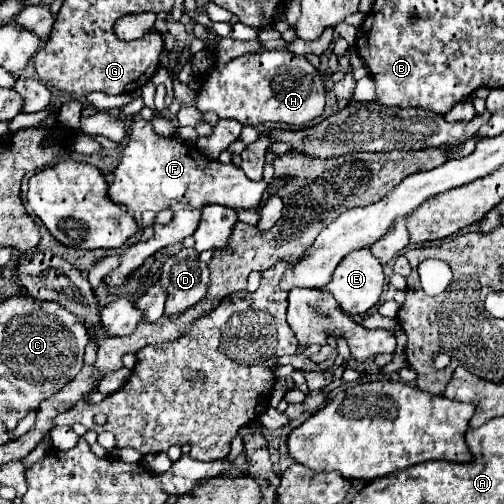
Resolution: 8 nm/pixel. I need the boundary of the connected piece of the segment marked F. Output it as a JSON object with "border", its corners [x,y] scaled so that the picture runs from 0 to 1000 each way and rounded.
{"border":[[[266,226],[262,250],[254,262],[254,278],[242,298],[242,317],[230,329],[230,337],[222,341],[222,365],[218,365],[214,389],[222,393],[222,401],[238,405],[254,421],[290,421],[290,417],[321,421],[329,413],[341,421],[353,421],[353,417],[389,417],[409,405],[437,405],[437,409],[456,409],[464,417],[488,417],[488,413],[512,413],[532,377],[536,377],[532,361],[524,361],[524,357],[504,361],[504,357],[488,353],[484,337],[464,325],[440,325],[433,317],[405,313],[389,298],[385,286],[361,286],[349,274],[313,270],[294,238],[286,238],[278,226]]]}

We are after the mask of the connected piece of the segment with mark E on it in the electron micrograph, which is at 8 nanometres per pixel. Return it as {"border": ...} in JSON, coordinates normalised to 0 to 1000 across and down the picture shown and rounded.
{"border":[[[734,492],[702,496],[698,504],[690,504],[667,528],[667,536],[659,544],[659,556],[639,575],[659,583],[659,591],[667,591],[667,603],[675,607],[675,615],[683,615],[687,623],[694,623],[694,627],[722,623],[722,619],[730,619],[754,595],[754,583],[762,575],[758,520],[746,520],[746,512],[738,512]]]}

